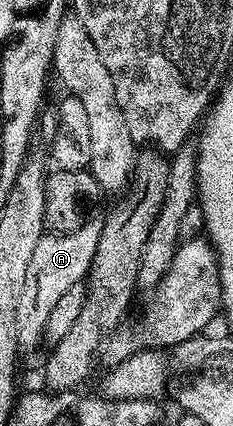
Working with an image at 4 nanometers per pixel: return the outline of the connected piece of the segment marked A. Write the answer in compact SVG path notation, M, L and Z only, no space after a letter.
M87 221L80 229L69 231L67 235L43 234L36 249L32 249L28 271L24 273L24 285L20 285L20 301L16 301L16 341L23 352L43 342L48 317L56 309L60 297L72 285L83 282L89 274L101 232L101 222Z

